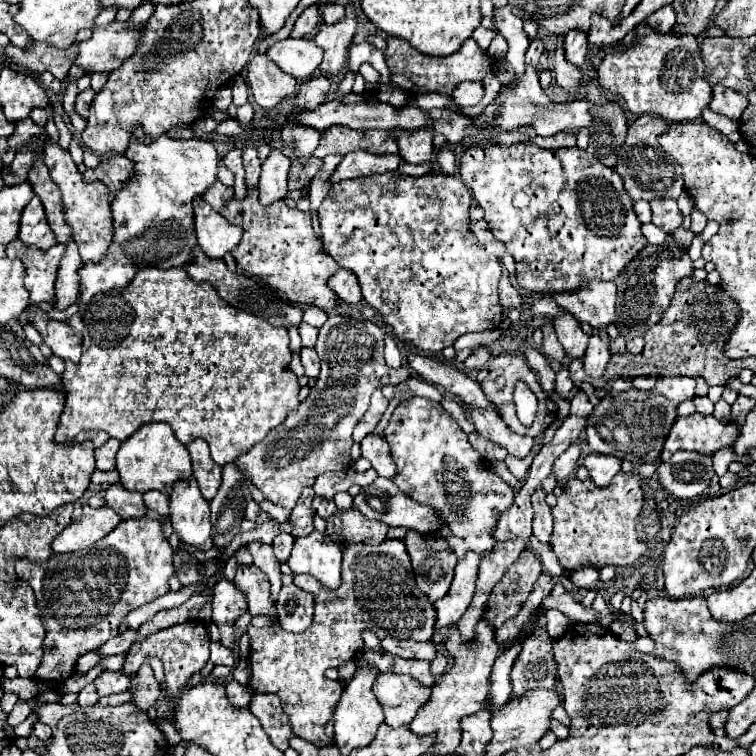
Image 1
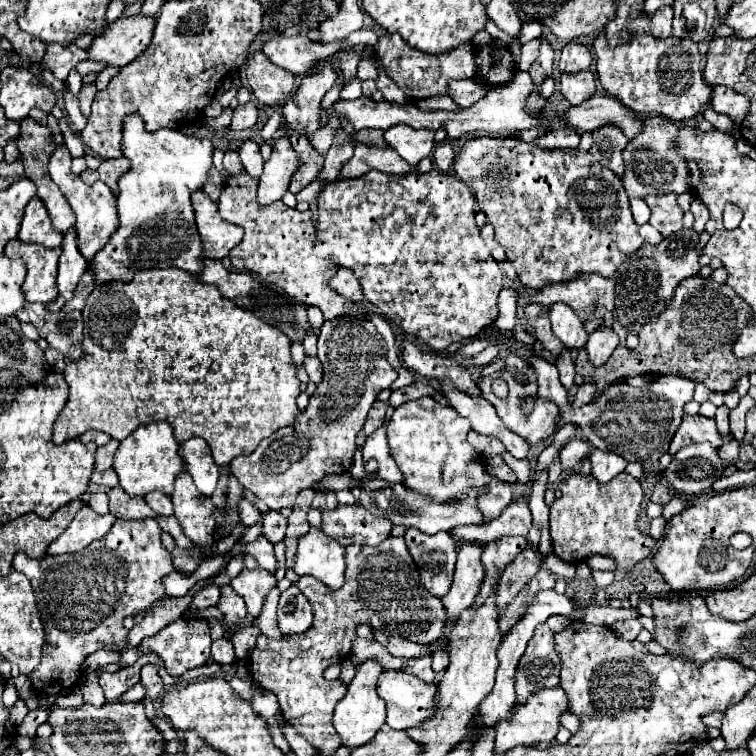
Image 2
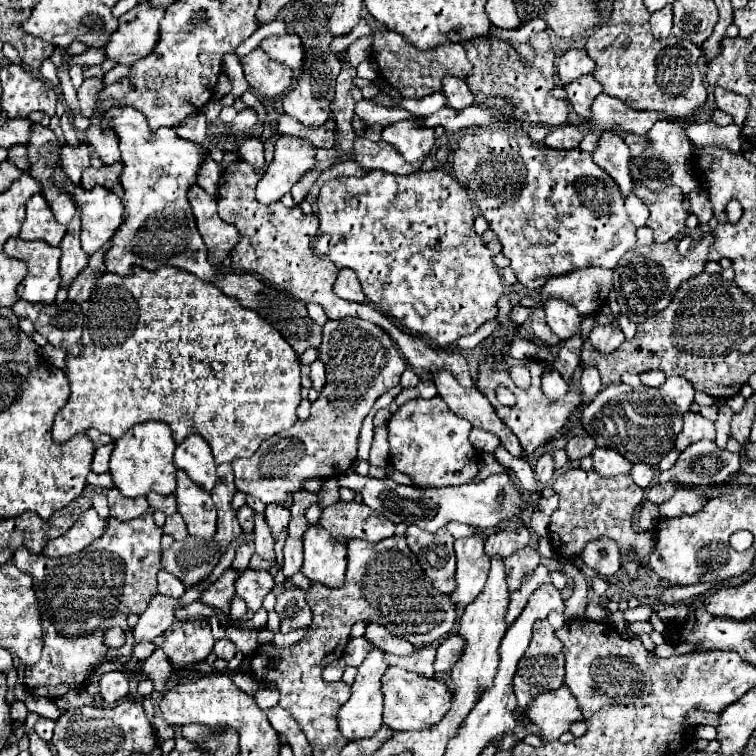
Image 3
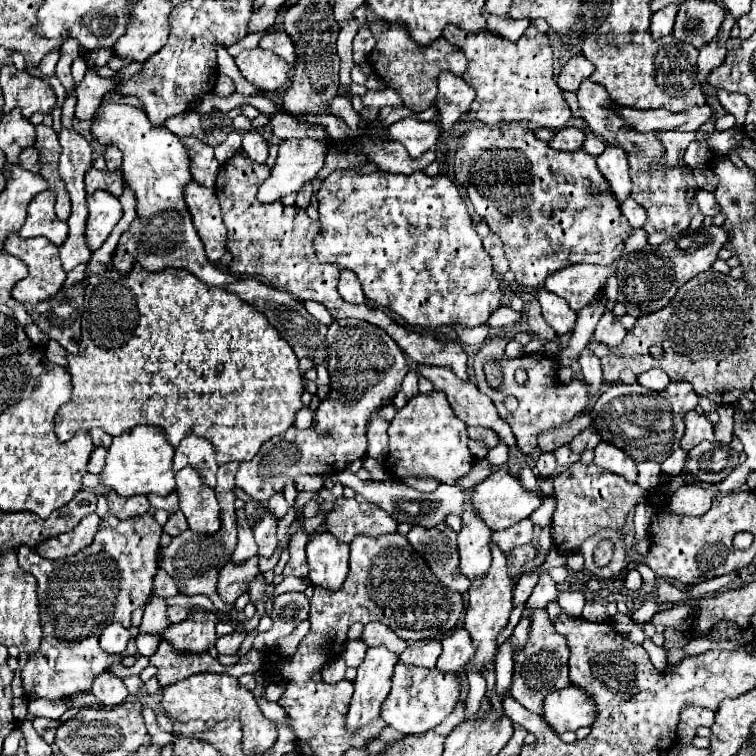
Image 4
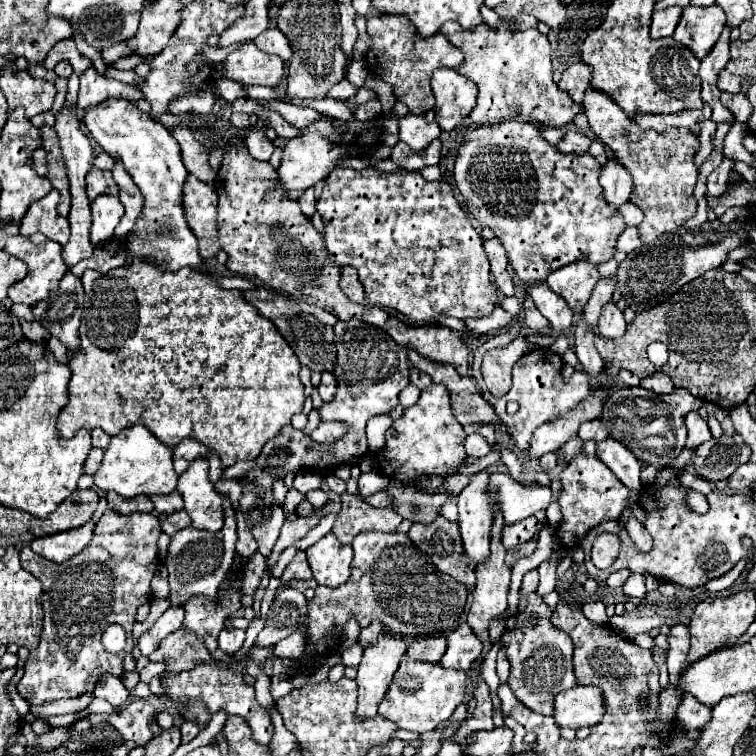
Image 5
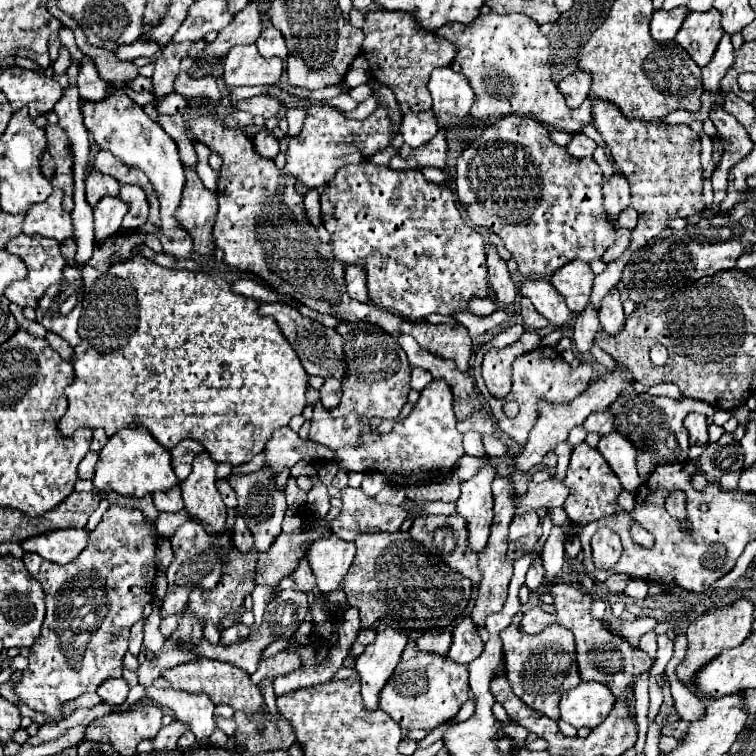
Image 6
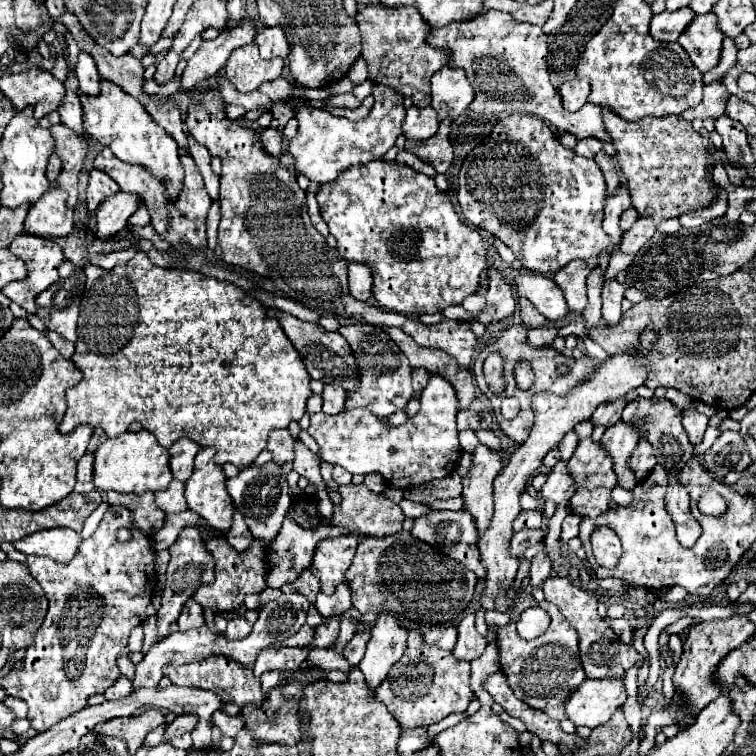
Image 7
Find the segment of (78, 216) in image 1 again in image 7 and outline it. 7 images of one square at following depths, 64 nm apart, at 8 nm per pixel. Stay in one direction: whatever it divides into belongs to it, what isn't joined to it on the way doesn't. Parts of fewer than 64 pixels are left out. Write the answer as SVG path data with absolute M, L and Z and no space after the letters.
M118 192L114 196L108 196L96 210L96 222L98 222L96 236L100 240L108 240L120 230L124 230L128 224L128 218L132 216L132 212L138 210L138 206L140 206L138 194Z

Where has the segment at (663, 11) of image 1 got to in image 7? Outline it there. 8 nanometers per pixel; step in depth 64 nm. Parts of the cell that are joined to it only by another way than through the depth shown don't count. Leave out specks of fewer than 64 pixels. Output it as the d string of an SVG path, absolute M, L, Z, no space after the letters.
M680 8L680 10L664 10L662 14L656 14L650 24L650 34L660 42L676 42L678 36L688 28L688 24L694 20L692 8Z

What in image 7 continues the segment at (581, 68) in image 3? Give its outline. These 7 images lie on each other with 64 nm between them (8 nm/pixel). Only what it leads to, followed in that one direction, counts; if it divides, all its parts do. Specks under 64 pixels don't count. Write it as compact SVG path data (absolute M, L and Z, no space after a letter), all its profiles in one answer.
M574 78L574 80L564 82L562 88L560 88L562 106L564 106L568 112L578 112L578 110L586 104L588 92L590 92L588 80L578 80L578 78Z

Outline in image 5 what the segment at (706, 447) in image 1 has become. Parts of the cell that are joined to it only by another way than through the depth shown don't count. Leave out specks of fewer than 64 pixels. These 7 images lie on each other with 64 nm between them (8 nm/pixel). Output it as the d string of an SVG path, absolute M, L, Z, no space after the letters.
M690 412L686 416L686 428L688 428L686 448L698 448L700 444L712 440L712 434L708 430L708 424L706 424L706 420L698 412Z

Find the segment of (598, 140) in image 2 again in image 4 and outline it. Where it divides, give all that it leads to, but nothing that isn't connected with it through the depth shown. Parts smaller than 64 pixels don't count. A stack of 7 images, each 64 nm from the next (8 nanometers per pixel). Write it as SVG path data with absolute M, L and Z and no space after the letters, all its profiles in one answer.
M606 146L604 154L596 158L596 164L602 176L608 180L614 200L622 204L630 196L630 190L632 190L632 180L628 172L628 160L624 158L624 150Z

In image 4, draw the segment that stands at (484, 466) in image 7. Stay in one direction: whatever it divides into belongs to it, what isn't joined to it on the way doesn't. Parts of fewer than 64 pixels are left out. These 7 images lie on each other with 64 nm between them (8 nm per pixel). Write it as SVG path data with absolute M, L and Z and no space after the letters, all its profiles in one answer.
M470 490L466 492L464 512L462 512L462 530L458 532L458 550L460 550L460 572L470 580L482 576L490 568L490 536L492 530L488 524L474 512Z

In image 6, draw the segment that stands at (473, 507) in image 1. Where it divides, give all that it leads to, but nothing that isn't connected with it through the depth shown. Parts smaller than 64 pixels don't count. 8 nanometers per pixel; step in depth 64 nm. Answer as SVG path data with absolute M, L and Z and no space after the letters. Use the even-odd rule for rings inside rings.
M432 380L416 402L412 414L404 420L396 420L392 432L382 438L372 438L369 421L359 422L357 414L340 418L328 416L322 406L314 408L310 440L334 450L334 460L348 472L380 472L394 484L406 484L406 476L412 476L412 484L424 478L436 478L452 474L462 450L462 434L456 430L456 416L452 408L452 390L444 380ZM362 437L362 443L359 439Z

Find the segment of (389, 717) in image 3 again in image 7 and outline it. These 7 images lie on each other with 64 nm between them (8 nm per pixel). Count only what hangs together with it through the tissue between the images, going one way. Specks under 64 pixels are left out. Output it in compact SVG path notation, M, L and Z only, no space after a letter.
M410 630L404 656L390 668L384 682L374 688L374 696L388 706L388 712L392 712L402 728L414 728L424 724L430 726L452 712L466 712L468 704L474 698L468 682L470 662L458 660L452 652L446 652L442 648L428 646L420 632Z

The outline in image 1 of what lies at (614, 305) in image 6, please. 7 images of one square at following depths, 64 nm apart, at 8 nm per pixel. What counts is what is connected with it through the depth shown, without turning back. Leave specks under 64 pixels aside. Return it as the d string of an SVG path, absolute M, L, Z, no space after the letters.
M592 334L590 344L584 354L584 370L588 376L600 378L600 372L604 372L608 360L610 360L610 338Z

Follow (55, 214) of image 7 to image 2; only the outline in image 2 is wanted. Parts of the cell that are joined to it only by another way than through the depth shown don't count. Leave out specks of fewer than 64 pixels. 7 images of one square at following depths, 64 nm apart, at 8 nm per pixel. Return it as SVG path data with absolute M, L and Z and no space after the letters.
M34 196L26 206L18 238L22 242L36 242L46 248L56 248L62 244L62 232L52 226L48 210L38 196Z

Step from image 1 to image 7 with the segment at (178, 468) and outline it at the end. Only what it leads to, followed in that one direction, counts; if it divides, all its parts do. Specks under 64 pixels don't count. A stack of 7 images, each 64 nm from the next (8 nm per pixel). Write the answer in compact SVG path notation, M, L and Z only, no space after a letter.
M124 432L114 440L106 440L102 442L96 452L94 452L94 486L98 490L116 490L116 492L132 492L132 494L140 494L140 492L158 492L168 488L172 480L170 474L170 466L168 466L168 450L162 448L156 438L148 432Z

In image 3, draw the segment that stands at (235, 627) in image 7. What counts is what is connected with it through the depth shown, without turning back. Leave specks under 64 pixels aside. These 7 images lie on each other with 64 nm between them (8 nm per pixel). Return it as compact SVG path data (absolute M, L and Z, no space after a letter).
M222 638L222 640L216 640L214 644L214 652L218 658L224 658L224 660L232 660L234 654L236 654L236 646L232 640L228 638Z

